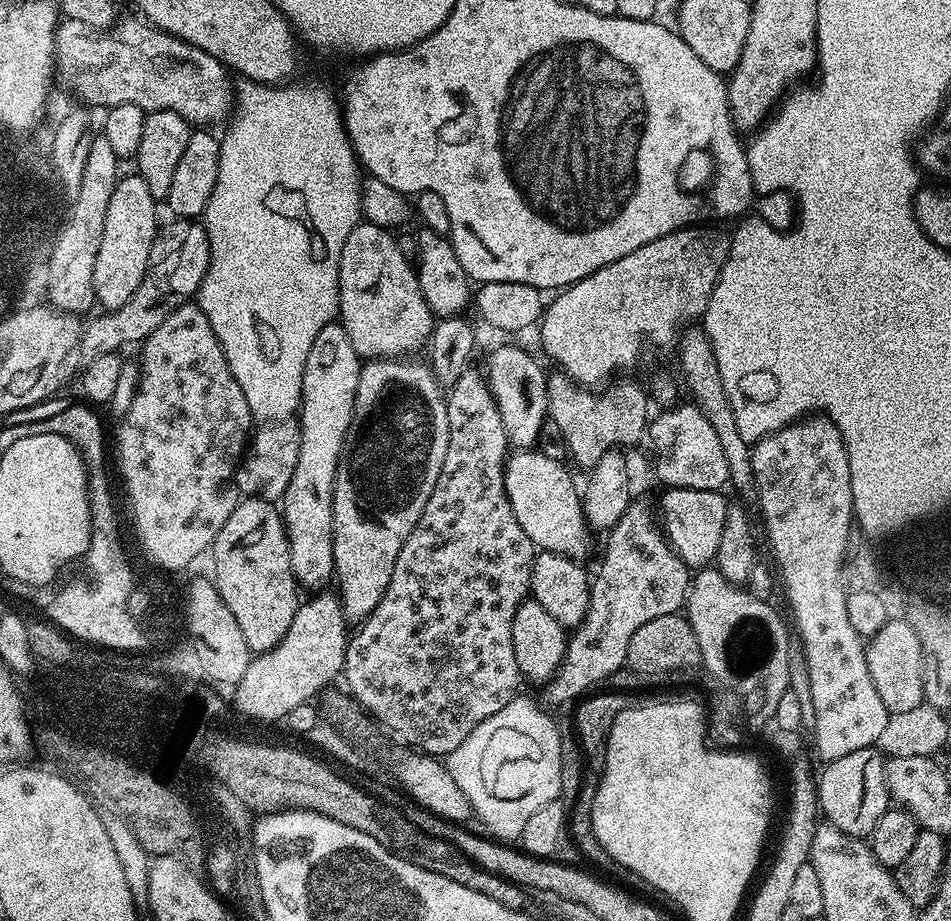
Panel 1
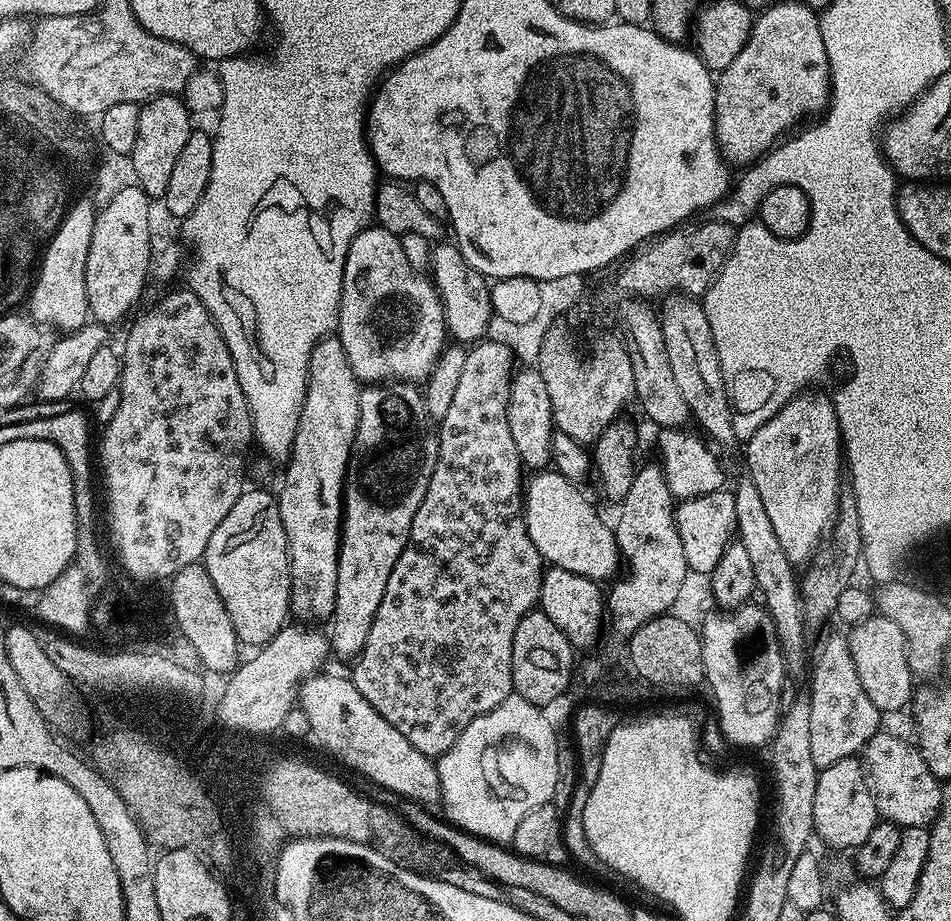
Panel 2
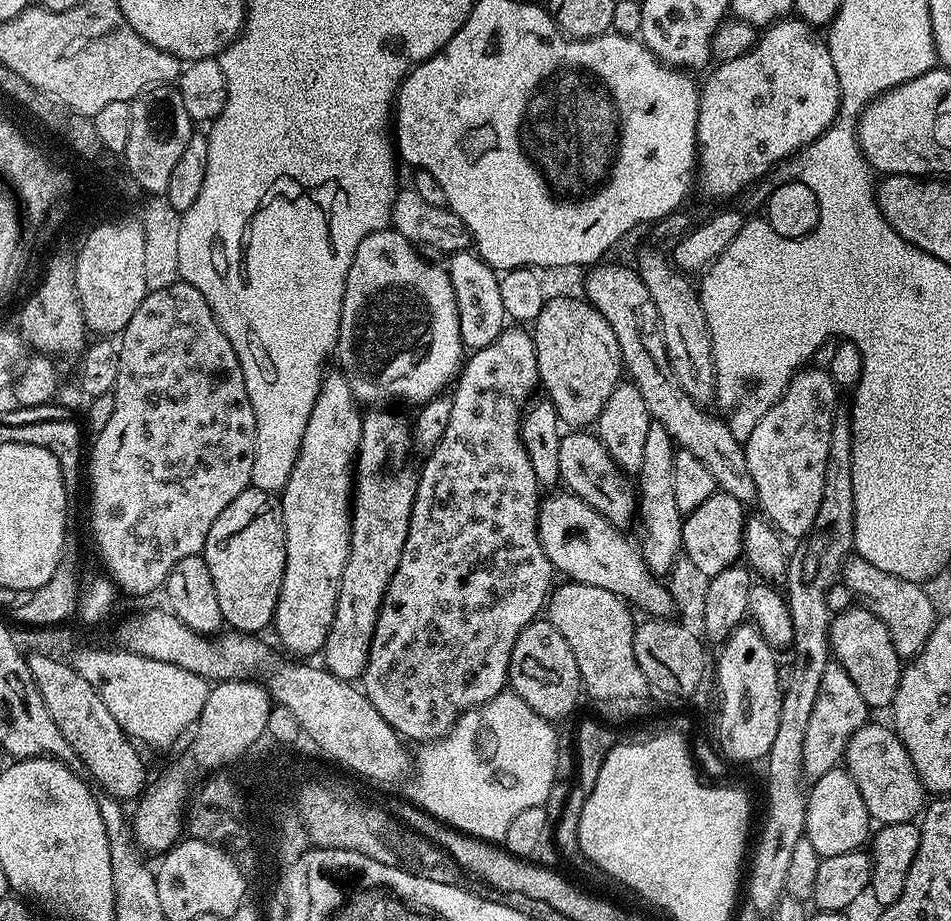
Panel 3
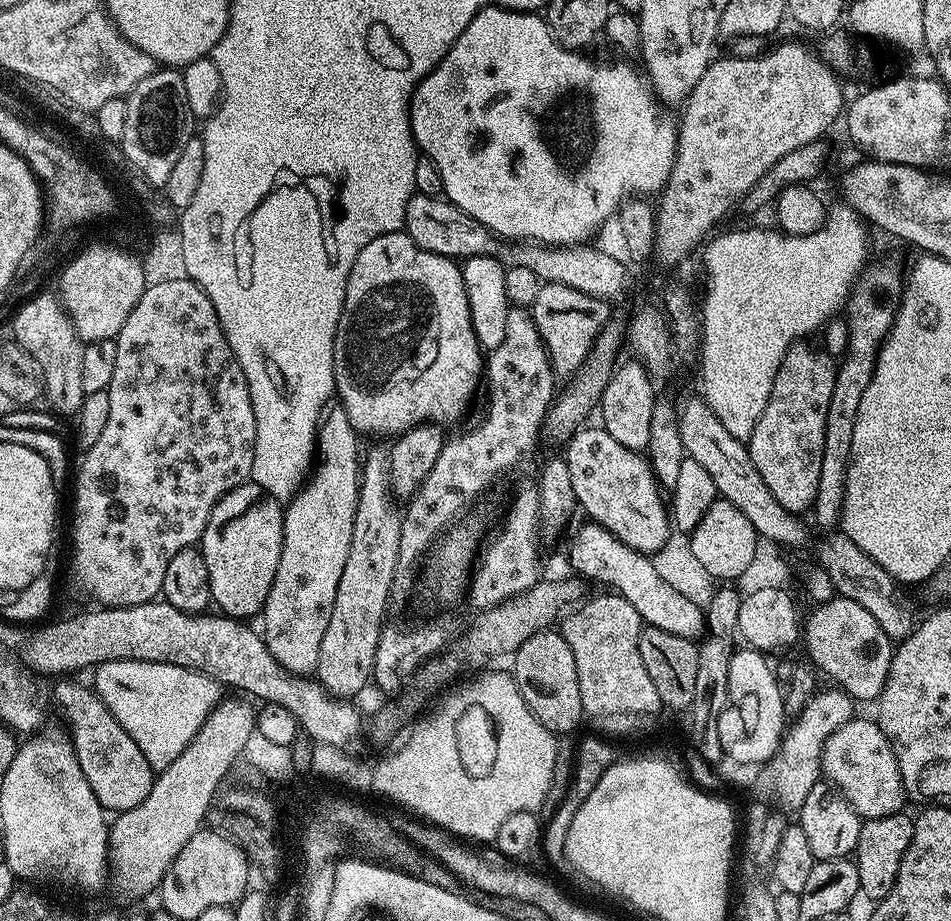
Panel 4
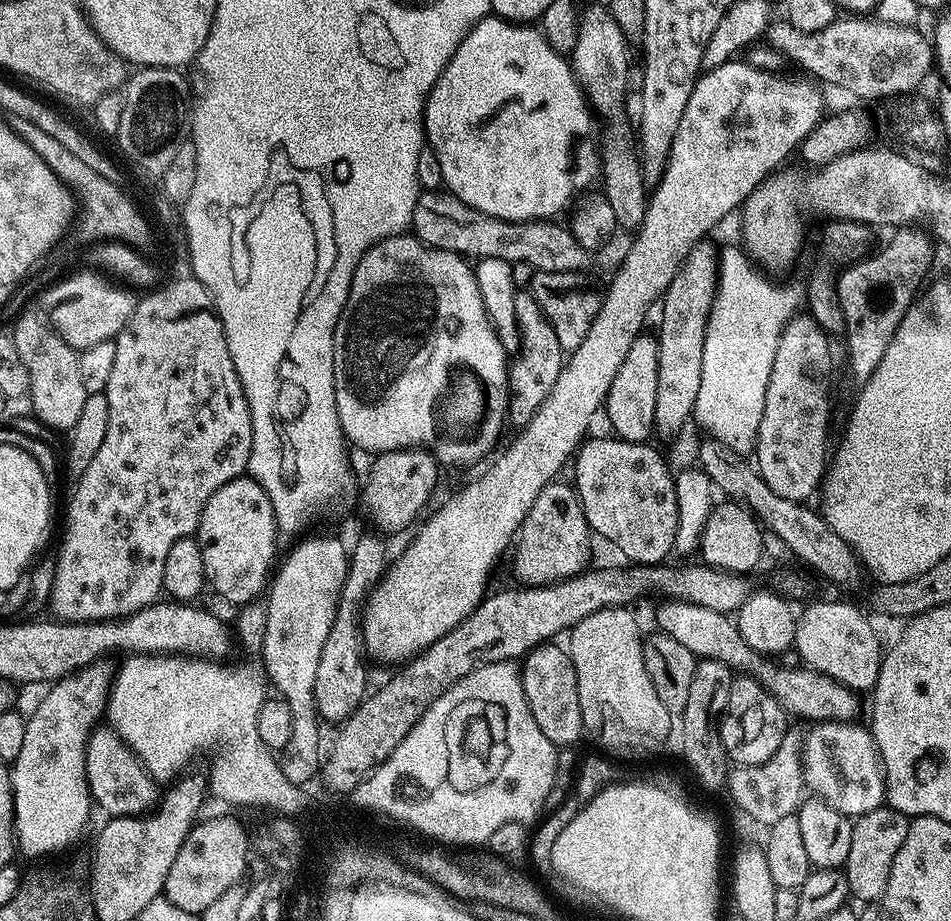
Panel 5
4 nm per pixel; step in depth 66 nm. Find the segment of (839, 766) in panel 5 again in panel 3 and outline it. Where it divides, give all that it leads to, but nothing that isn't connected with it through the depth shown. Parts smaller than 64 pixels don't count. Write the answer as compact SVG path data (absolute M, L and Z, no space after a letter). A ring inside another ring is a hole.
M869 722L860 727L850 738L843 763L862 794L862 802L866 802L869 817L877 825L907 824L921 815L926 804L926 789L910 762L906 746L893 729L884 724Z

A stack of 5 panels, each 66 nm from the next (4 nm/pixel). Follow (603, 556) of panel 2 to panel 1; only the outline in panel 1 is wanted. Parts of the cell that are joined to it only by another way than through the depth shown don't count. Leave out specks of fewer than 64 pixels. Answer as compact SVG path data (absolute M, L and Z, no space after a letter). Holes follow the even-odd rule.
M516 450L507 457L503 468L504 492L517 516L518 526L532 539L537 549L545 552L556 552L559 556L569 556L580 562L588 552L588 535L590 529L584 519L584 505L578 484L572 481L572 476L552 456L547 456L541 450Z

